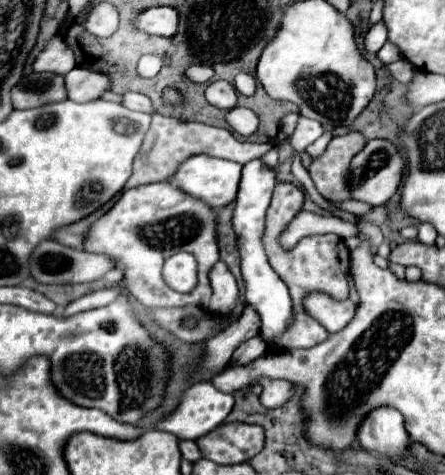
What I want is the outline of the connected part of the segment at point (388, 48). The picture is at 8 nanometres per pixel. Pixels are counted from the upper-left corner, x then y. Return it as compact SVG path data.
M387 41L387 43L383 45L383 49L377 53L377 57L379 57L379 59L385 63L385 65L389 65L389 63L397 61L397 59L401 57L401 53L399 53L397 45L393 45L391 41Z

